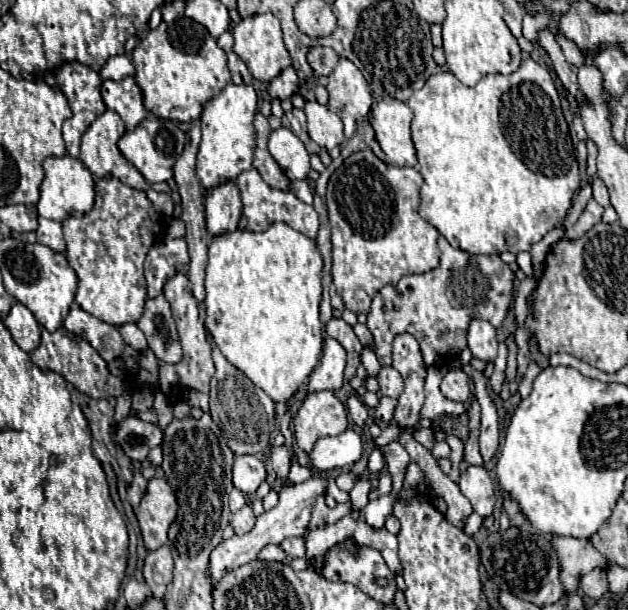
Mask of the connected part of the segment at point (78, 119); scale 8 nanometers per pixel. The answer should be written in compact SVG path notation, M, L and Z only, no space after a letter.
M65 62L59 68L53 70L55 74L55 84L61 88L61 92L67 96L67 102L73 110L73 116L69 120L65 120L63 124L63 140L67 146L67 152L77 158L79 156L79 142L81 142L81 134L89 128L89 124L97 118L95 110L105 110L105 104L101 100L101 76L91 70L89 66L81 64L81 62Z

